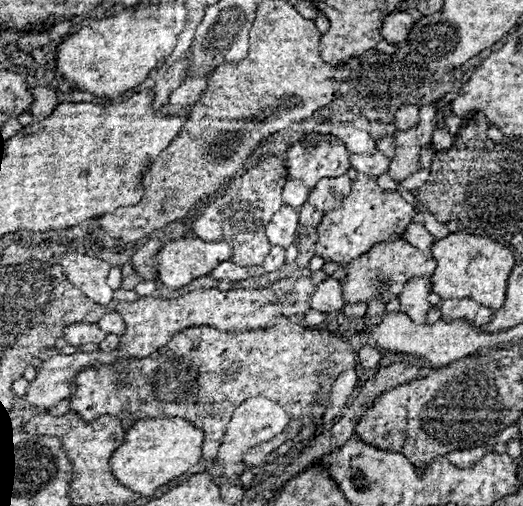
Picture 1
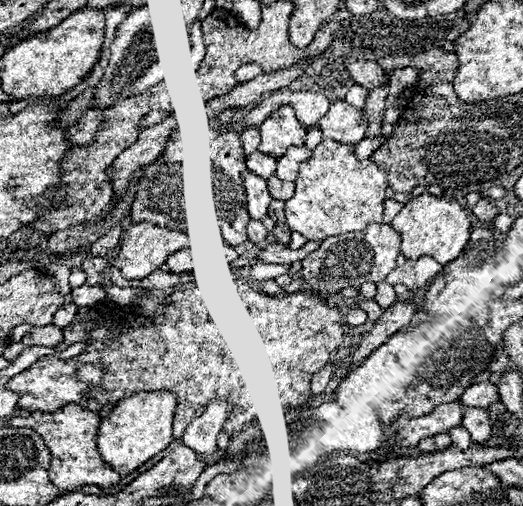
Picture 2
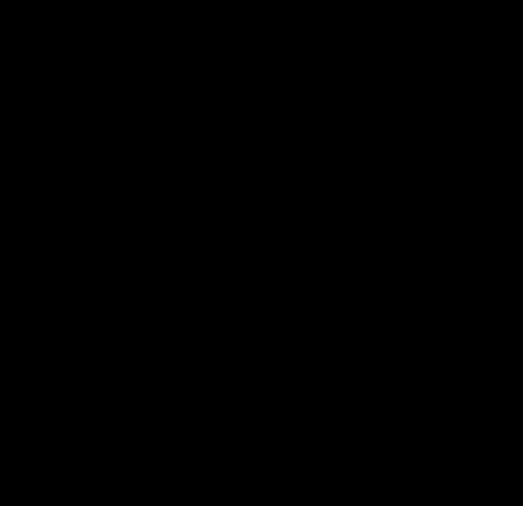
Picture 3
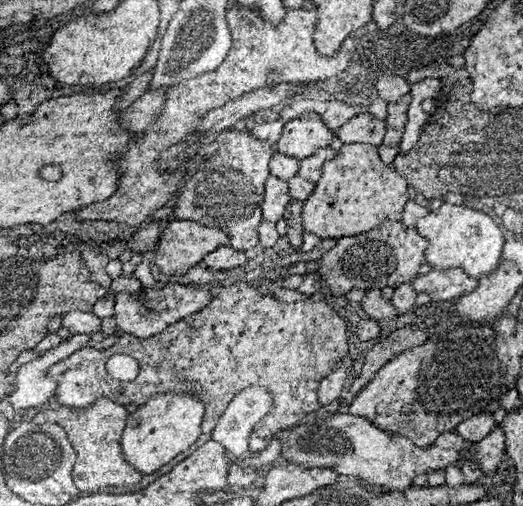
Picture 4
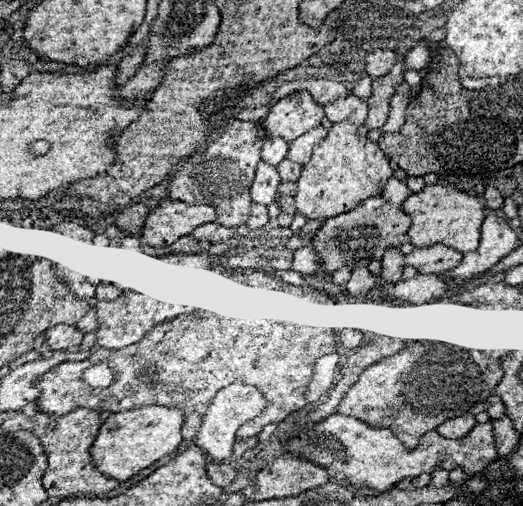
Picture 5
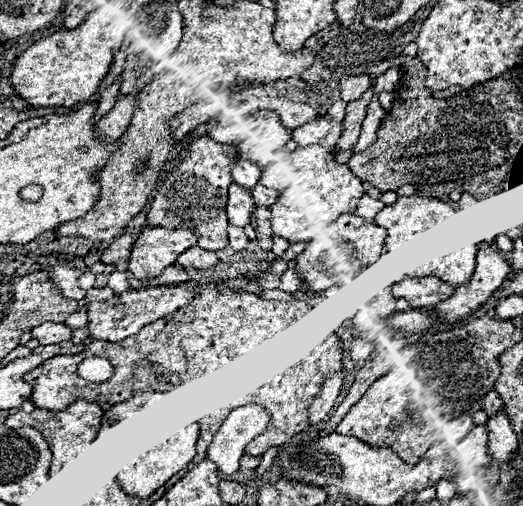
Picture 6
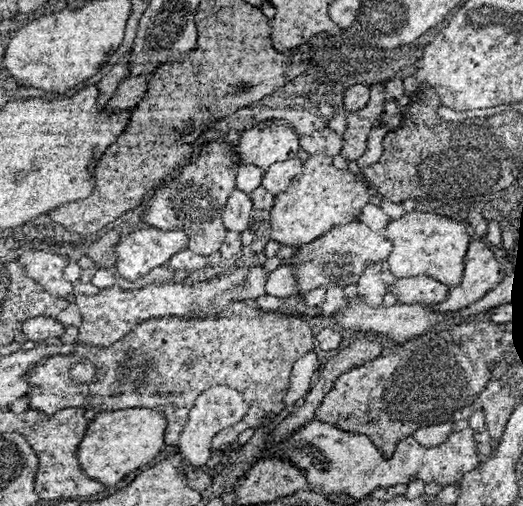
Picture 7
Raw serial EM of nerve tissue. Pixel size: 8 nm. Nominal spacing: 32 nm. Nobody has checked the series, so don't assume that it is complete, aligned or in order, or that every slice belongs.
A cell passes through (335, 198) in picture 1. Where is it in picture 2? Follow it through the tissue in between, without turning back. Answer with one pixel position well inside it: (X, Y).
(288, 166)

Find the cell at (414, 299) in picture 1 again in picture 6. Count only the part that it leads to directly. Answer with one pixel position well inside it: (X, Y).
(383, 304)

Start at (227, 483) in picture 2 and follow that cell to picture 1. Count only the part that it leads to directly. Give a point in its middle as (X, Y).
(231, 494)

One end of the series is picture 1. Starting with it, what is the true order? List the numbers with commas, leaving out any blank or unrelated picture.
1, 7, 5, 6, 4, 2

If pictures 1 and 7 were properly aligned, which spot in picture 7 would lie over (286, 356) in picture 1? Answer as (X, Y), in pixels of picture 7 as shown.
(246, 341)

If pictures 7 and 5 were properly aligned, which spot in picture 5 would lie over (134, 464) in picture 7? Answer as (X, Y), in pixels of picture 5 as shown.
(150, 461)

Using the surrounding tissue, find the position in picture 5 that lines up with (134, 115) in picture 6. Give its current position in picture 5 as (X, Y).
(155, 91)

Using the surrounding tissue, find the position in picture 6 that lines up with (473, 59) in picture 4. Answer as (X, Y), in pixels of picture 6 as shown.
(427, 44)

